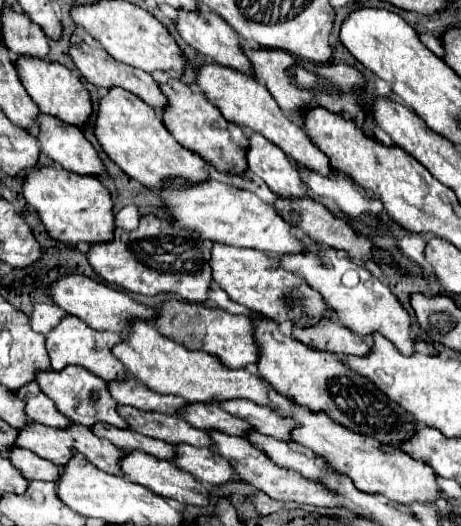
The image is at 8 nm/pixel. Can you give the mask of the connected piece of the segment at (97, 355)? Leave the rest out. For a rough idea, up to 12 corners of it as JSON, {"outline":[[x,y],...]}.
{"outline":[[67,316],[47,336],[51,368],[129,378],[111,352],[125,340]]}

